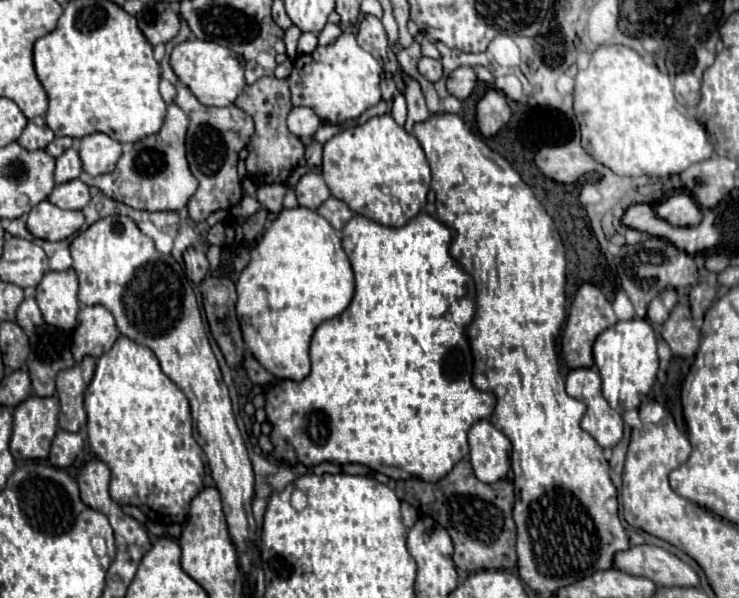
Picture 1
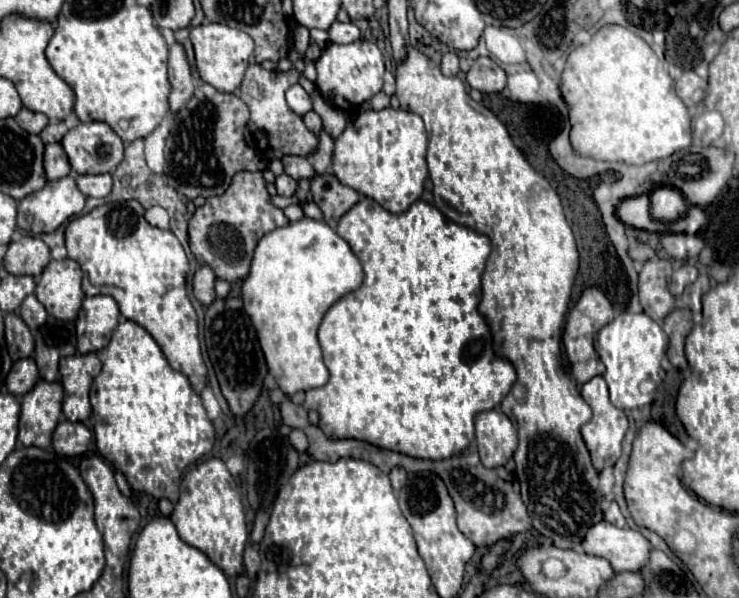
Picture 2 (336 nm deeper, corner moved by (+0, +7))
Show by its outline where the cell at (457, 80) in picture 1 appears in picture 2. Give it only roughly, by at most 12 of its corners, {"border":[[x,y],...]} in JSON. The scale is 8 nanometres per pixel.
{"border":[[476,58],[466,74],[470,88],[502,92],[506,72],[490,58]]}

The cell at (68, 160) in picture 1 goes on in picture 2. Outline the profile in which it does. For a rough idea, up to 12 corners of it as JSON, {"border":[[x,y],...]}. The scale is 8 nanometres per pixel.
{"border":[[46,144],[44,170],[48,180],[70,174],[60,144]]}

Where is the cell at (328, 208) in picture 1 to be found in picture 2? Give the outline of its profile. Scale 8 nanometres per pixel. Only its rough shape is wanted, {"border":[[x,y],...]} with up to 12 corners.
{"border":[[334,174],[314,176],[312,200],[324,222],[336,228],[360,194]]}

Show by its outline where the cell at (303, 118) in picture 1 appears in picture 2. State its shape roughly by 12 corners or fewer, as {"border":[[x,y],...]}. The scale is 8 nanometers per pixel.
{"border":[[300,84],[286,92],[290,110],[304,116],[312,110],[312,100]]}

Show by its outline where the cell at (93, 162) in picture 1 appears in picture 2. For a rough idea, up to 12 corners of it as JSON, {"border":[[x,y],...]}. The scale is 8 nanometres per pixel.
{"border":[[104,122],[72,128],[62,146],[78,174],[112,172],[124,144]]}

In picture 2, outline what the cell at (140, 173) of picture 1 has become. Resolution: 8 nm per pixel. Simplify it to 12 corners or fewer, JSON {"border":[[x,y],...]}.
{"border":[[180,44],[170,46],[170,112],[194,92],[190,66]]}

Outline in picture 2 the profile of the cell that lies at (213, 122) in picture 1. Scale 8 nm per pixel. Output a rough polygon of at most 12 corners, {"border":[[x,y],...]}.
{"border":[[200,84],[166,140],[166,182],[222,196],[260,170],[248,106]]}

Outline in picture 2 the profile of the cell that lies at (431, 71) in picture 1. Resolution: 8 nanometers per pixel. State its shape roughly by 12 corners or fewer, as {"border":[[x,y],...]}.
{"border":[[454,52],[442,56],[440,70],[444,76],[460,72],[458,56]]}

